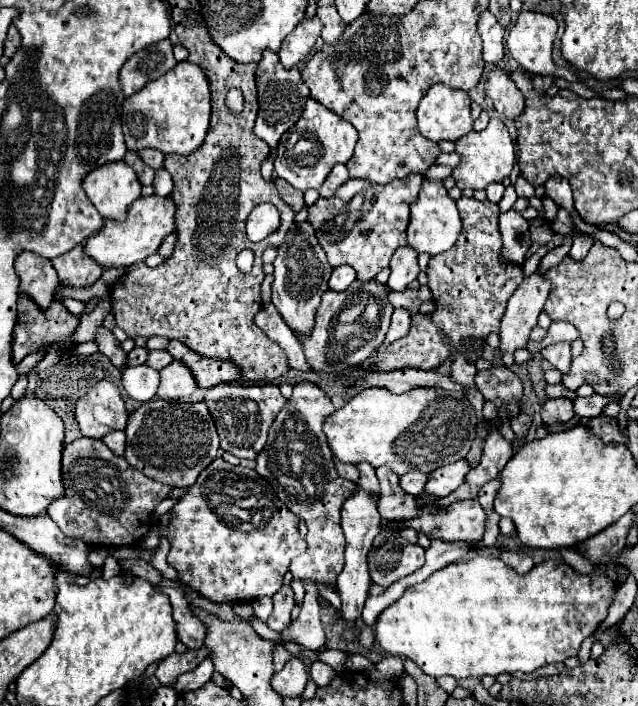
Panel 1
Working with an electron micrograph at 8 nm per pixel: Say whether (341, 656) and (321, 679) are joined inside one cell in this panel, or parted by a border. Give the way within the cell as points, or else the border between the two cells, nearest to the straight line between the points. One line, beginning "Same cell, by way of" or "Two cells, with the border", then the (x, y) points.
Two cells, with the border (318, 660), (322, 661), (323, 663), (326, 663), (327, 665), (330, 665), (335, 670), (336, 674)

